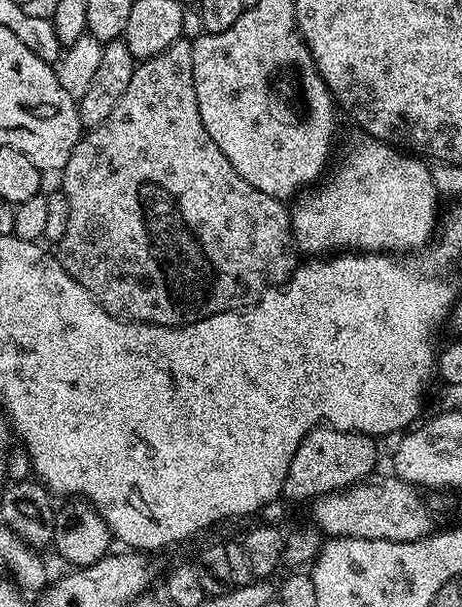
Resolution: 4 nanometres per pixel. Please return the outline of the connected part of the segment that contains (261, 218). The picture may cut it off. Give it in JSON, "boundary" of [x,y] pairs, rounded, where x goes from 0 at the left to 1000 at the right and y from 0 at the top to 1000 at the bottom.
{"boundary":[[[396,59],[364,72],[355,86],[305,97],[286,119],[277,152],[260,158],[260,171],[242,178],[225,204],[197,208],[180,219],[156,257],[147,257],[147,270],[130,282],[130,313],[147,323],[152,354],[147,382],[139,382],[134,397],[121,405],[126,433],[139,442],[139,448],[147,448],[147,455],[156,455],[156,461],[171,465],[212,496],[216,507],[225,507],[242,521],[266,524],[271,530],[320,530],[329,537],[405,537],[411,530],[431,530],[450,521],[530,511],[535,504],[552,504],[565,498],[584,476],[621,465],[641,443],[641,407],[628,377],[621,334],[580,323],[580,316],[563,316],[563,310],[545,310],[545,303],[537,303],[537,297],[528,297],[528,290],[519,290],[519,283],[511,283],[511,277],[494,270],[494,257],[476,250],[468,231],[450,224],[442,198],[433,198],[433,178],[424,171],[424,145],[416,132],[418,77],[418,68]]]}

